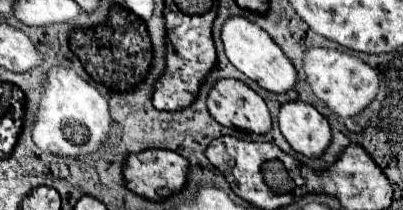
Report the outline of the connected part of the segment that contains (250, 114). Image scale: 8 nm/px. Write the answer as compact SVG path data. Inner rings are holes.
M220 79L208 95L210 115L224 127L264 135L272 129L272 117L264 99L236 79Z

